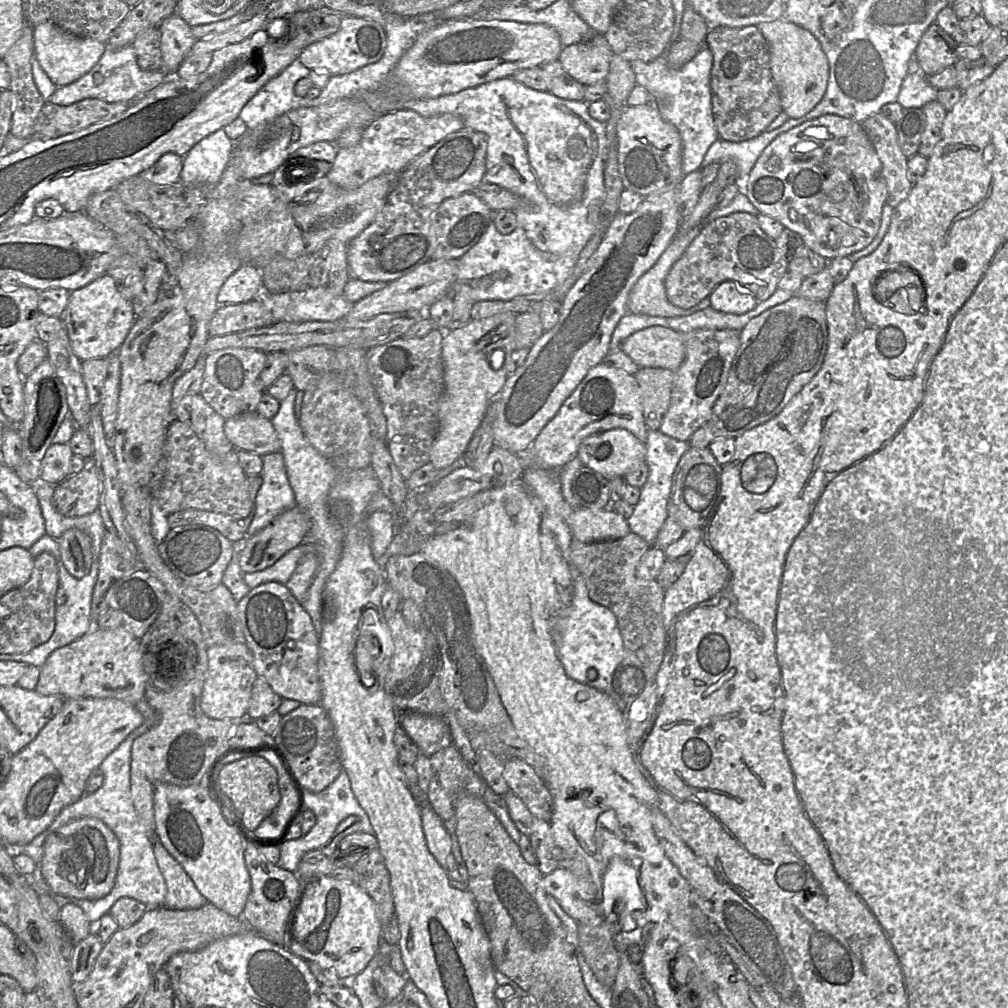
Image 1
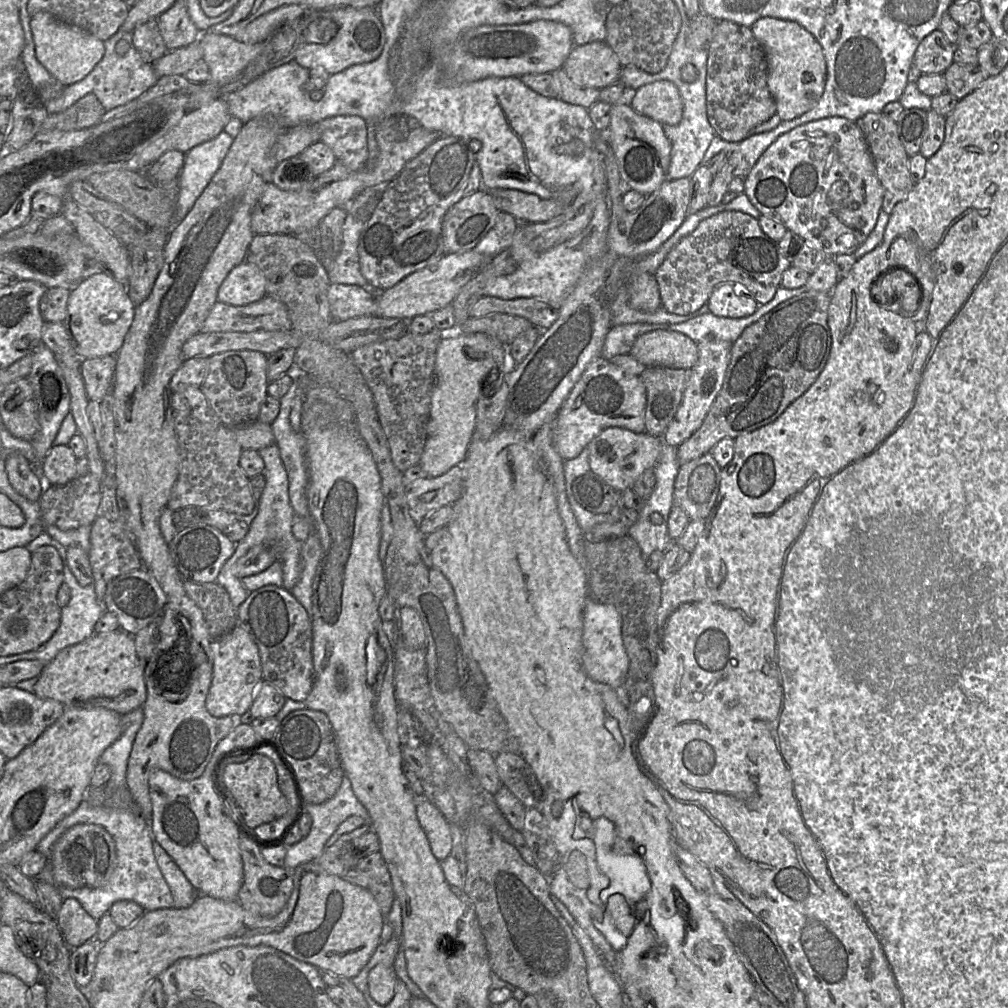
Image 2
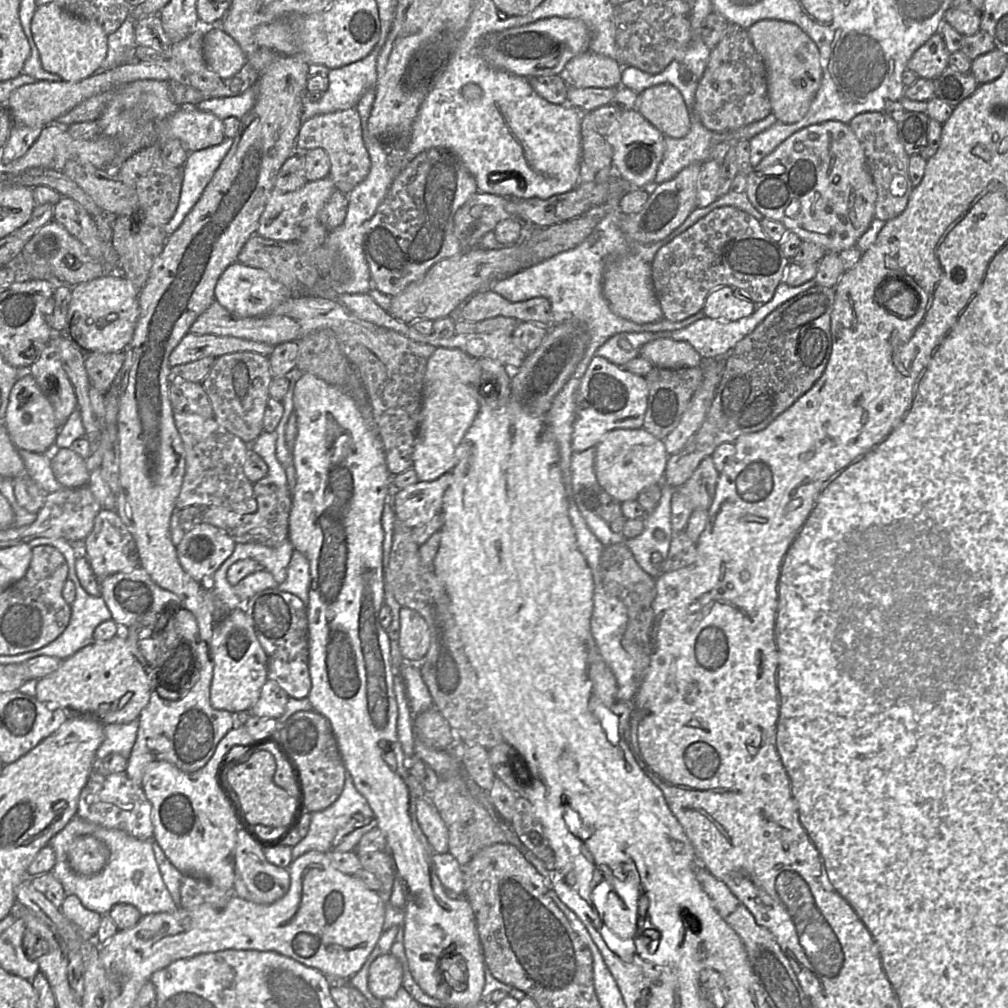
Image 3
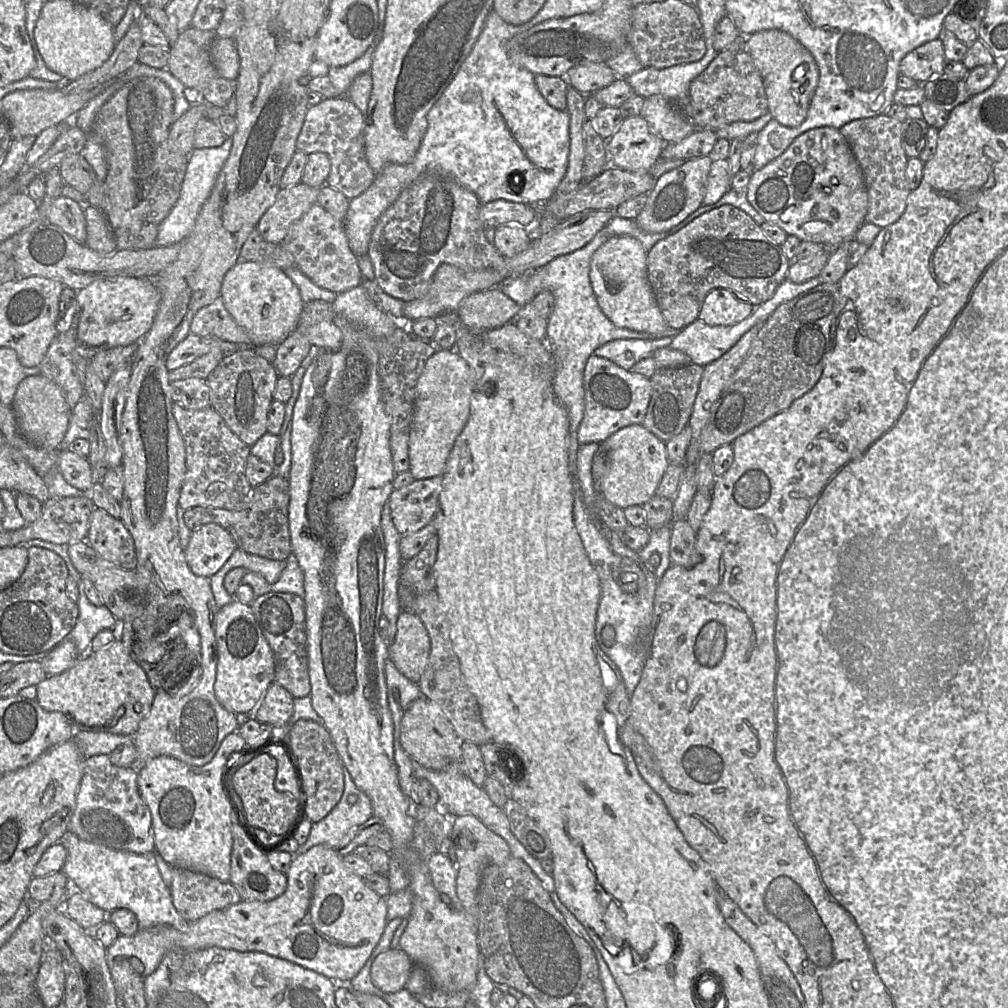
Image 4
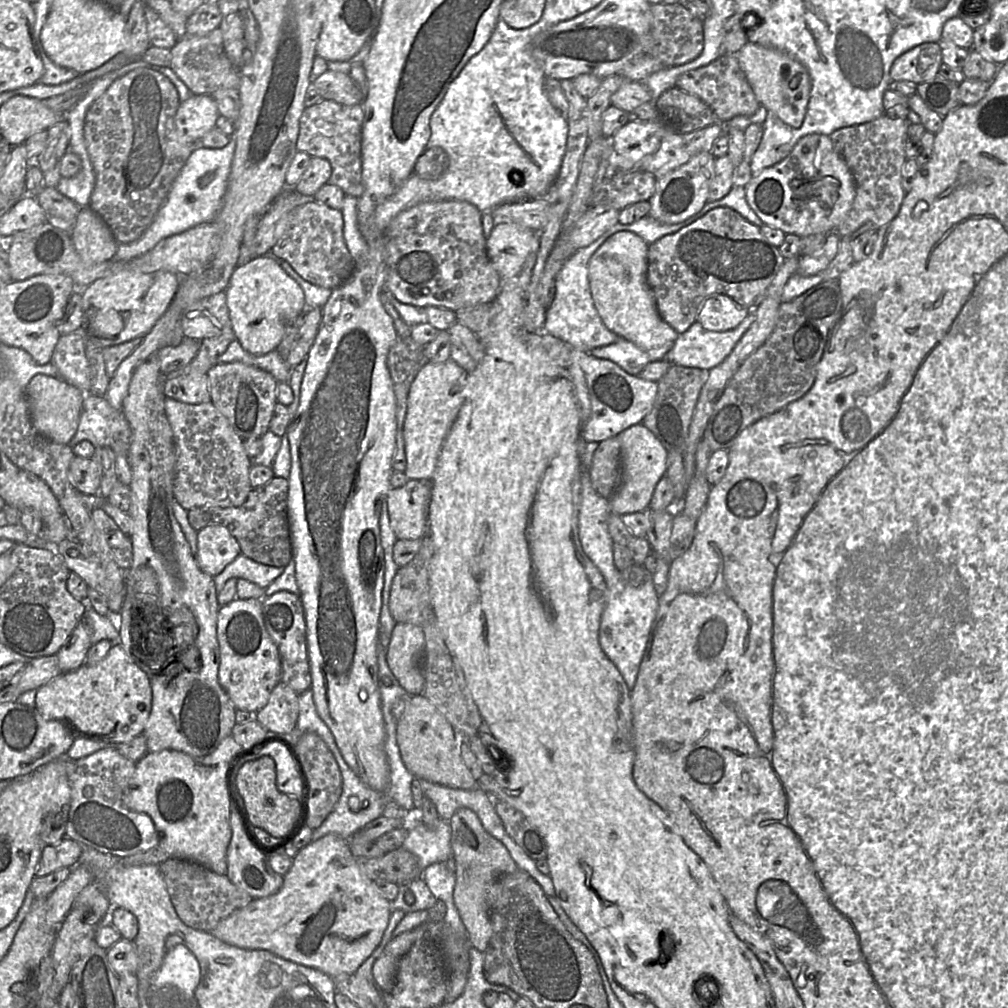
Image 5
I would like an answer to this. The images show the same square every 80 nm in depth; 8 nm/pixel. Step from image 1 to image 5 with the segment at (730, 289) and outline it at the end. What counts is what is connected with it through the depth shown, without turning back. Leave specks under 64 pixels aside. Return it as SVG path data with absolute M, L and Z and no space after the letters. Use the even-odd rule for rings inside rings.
M713 294L700 307L697 321L710 331L727 331L737 327L750 312L725 294Z

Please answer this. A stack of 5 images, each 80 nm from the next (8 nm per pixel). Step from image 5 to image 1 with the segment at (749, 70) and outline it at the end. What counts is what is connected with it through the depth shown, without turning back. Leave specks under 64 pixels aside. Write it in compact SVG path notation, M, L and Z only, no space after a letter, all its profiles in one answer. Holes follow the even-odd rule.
M775 20L757 25L770 47L770 68L777 85L782 111L789 118L800 118L811 111L826 92L828 59L820 42L807 29L787 21Z

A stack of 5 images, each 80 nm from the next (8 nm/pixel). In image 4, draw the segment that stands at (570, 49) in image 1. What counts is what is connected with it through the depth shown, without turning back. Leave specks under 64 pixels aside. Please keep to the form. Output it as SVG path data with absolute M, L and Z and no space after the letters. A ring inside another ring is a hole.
M580 63L572 67L567 82L583 95L592 95L617 79L617 75L606 63Z

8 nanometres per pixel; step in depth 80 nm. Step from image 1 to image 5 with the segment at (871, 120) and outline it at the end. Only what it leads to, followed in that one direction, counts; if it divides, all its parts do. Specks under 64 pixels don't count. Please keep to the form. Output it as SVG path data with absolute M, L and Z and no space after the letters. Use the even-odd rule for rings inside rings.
M884 113L875 120L843 127L829 135L851 171L856 186L852 208L835 230L840 237L851 235L865 223L873 223L879 228L897 216L906 195L902 187L902 168L907 159L905 134L909 124L907 118L891 119Z

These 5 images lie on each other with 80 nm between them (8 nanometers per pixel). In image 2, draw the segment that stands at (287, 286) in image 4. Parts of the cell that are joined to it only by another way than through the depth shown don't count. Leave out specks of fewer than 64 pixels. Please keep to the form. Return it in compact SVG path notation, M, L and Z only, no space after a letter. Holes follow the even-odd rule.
M242 262L235 266L219 287L217 300L234 306L244 306L263 298L266 279L254 264Z

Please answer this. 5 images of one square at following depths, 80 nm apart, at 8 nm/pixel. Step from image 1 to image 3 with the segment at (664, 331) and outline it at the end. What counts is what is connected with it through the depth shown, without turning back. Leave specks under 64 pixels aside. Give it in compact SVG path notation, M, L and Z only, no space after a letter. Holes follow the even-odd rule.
M669 338L644 344L640 356L650 361L654 367L660 368L700 367L702 359L689 343Z

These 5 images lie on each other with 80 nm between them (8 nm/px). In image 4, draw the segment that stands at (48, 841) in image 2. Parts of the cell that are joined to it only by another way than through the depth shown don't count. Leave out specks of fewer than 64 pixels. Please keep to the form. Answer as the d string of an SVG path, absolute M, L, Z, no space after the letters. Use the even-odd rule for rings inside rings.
M68 830L57 843L61 843L67 851L61 871L67 877L69 897L80 893L84 899L108 915L116 909L128 909L138 919L138 930L168 925L181 931L190 924L180 916L173 905L169 890L173 867L166 863L156 850L141 855L113 850L84 841Z

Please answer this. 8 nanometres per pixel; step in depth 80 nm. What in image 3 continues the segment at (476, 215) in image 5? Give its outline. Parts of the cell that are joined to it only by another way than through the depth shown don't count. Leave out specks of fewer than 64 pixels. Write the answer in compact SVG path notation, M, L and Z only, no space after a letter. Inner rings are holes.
M430 148L412 159L396 176L366 227L363 250L374 287L390 297L396 296L411 283L421 280L438 261L464 252L454 233L454 215L477 191L475 178L460 156L450 149Z

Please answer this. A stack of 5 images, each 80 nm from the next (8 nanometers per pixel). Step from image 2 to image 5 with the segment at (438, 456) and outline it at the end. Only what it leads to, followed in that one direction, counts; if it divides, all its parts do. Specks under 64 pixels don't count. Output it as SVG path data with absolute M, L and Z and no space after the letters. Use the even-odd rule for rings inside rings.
M449 358L442 363L426 362L413 380L409 394L403 436L405 475L411 480L431 479L442 444L464 402L467 371Z

